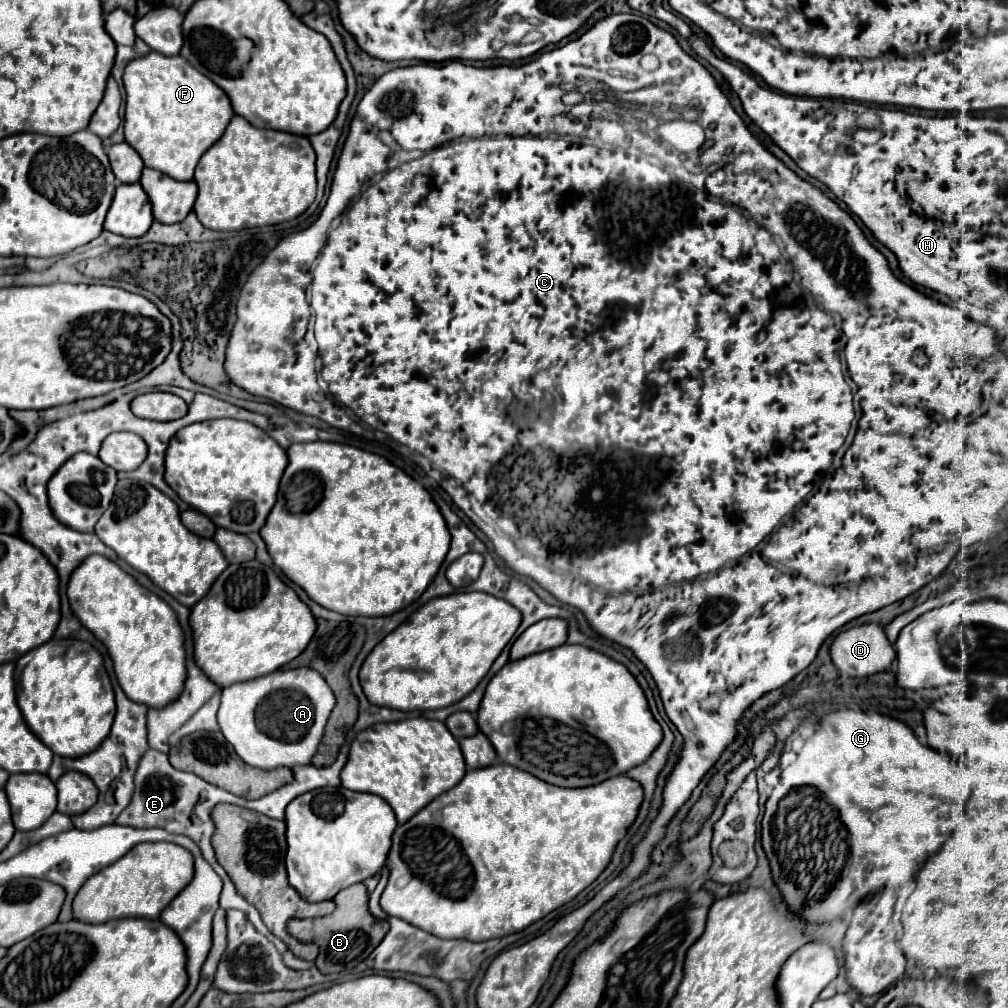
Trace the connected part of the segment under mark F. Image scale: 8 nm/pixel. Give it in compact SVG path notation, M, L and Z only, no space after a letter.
M155 51L133 59L125 67L123 83L127 91L125 141L141 155L145 167L179 181L193 179L197 161L225 133L235 115L227 93L181 55L163 57Z

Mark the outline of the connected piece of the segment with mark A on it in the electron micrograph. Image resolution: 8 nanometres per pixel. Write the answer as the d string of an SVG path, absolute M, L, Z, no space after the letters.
M299 667L225 687L217 719L221 733L245 763L267 771L277 767L291 769L295 765L311 765L333 707L335 695L327 681L317 671Z

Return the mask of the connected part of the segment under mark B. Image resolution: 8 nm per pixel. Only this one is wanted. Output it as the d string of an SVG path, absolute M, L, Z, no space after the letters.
M363 883L351 885L349 889L337 893L333 901L337 907L331 915L325 915L319 919L289 919L287 921L287 931L291 935L293 931L297 931L295 937L299 937L299 941L313 941L319 945L319 957L315 959L315 965L325 975L353 969L357 963L361 963L363 959L371 955L371 951L381 943L381 939L389 931L389 925L385 921L379 921L369 913L369 907L367 907L369 895Z

